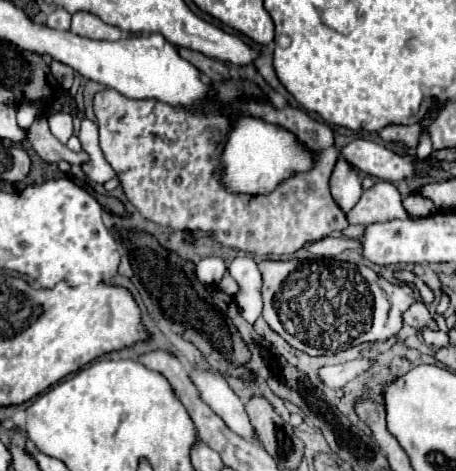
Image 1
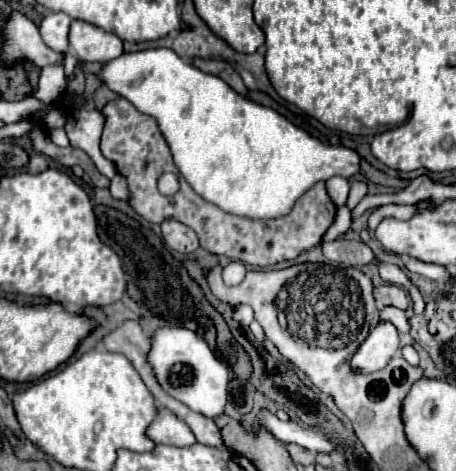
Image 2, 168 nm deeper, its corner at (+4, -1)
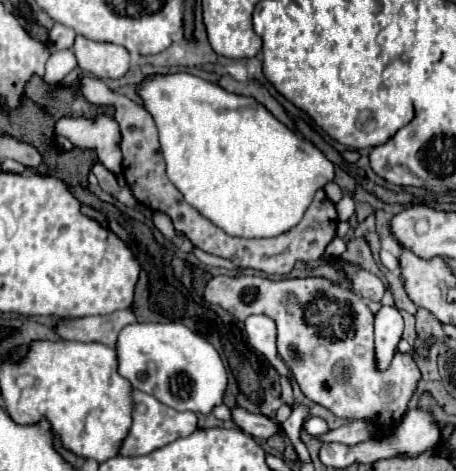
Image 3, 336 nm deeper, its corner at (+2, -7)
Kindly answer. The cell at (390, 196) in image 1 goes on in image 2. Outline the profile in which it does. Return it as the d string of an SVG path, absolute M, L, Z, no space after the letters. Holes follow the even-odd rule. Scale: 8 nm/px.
M341 206L337 208L337 216L335 216L335 222L329 226L327 234L323 236L323 242L333 242L337 238L341 238L349 228L351 228L351 208L347 206Z

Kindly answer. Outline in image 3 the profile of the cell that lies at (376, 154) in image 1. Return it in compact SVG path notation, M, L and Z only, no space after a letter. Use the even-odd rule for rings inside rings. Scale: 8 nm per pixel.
M187 72L151 76L141 84L139 96L157 124L169 180L189 206L229 236L271 238L291 230L301 222L315 192L335 176L333 164L319 148L291 132L255 98L231 94L221 86Z

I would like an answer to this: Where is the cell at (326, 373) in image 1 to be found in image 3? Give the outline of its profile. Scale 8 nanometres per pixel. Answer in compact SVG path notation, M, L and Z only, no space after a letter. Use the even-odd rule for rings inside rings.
M381 306L375 314L375 352L377 366L385 370L393 358L397 342L401 340L403 318L395 306Z

